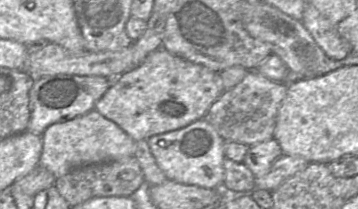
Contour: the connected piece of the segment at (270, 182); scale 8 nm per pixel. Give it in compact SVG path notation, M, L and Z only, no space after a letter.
M282 155L262 177L255 177L255 189L273 191L287 179L304 170L310 163L304 158Z

